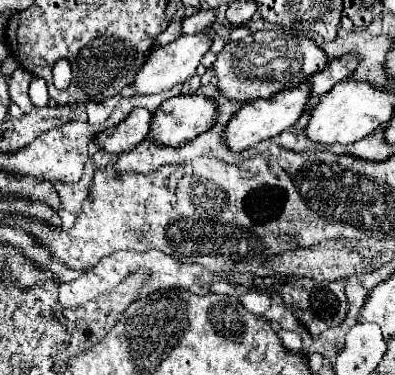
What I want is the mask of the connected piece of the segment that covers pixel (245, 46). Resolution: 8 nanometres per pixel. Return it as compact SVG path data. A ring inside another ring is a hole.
M260 30L240 42L228 42L214 62L218 90L228 98L248 102L256 98L272 98L284 88L294 88L312 74L324 70L328 56L310 38L294 38L284 30Z

